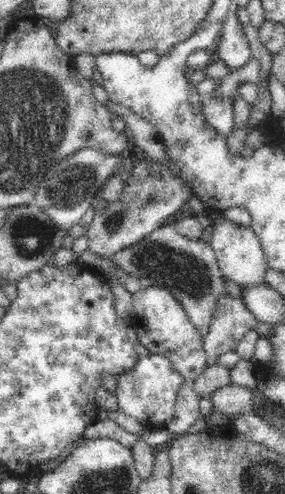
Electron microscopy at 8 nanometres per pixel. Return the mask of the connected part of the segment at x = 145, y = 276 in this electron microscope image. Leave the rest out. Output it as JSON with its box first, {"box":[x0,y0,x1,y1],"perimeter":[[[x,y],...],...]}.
{"box":[110,222,226,337],"perimeter":[[[169,222],[132,246],[118,250],[110,259],[114,266],[120,265],[128,274],[138,278],[143,288],[159,286],[168,289],[180,301],[188,320],[199,334],[204,337],[208,332],[216,298],[226,294],[225,276],[219,269],[215,252],[209,243],[182,237],[172,222]]]}

